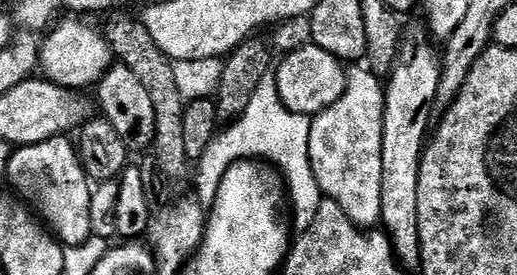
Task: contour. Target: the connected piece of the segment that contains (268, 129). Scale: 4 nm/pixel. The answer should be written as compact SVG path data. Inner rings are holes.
M267 76L252 92L252 100L244 112L229 123L230 126L219 129L213 140L208 144L202 158L197 159L198 171L194 174L194 190L203 207L209 208L220 186L224 172L234 162L243 160L261 160L276 168L285 189L288 191L288 206L294 209L294 218L299 227L310 225L318 205L323 202L322 189L316 184L316 176L312 172L312 164L308 156L308 136L310 135L311 119L305 114L297 114L288 109L278 95L278 83L273 77Z

